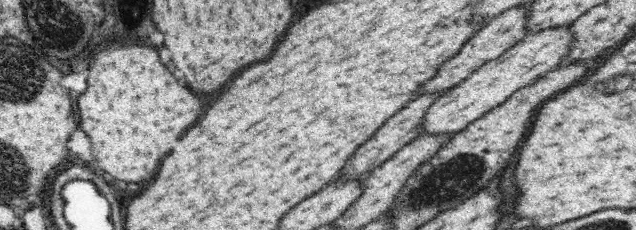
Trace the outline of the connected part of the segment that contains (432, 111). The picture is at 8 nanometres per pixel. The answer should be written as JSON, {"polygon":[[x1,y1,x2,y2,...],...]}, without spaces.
{"polygon":[[570,24,546,28,540,32,528,33,522,40,510,46,502,56,479,66,462,84,446,90,424,115,419,136,424,134,449,134,466,129,500,103,512,96,516,90,531,85,548,71,554,70,568,54,573,45]]}

